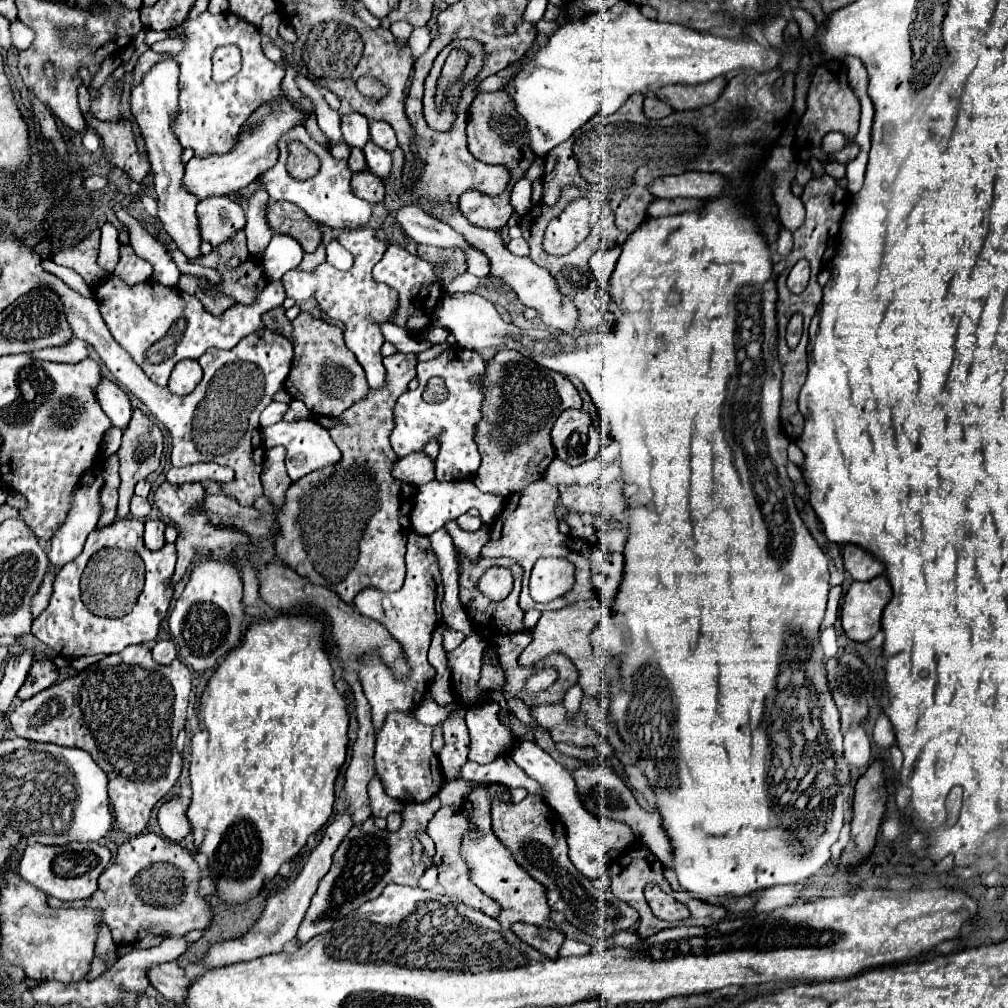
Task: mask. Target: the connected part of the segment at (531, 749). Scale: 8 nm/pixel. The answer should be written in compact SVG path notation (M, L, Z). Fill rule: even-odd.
M518 742L514 750L510 752L510 758L534 780L538 780L548 794L548 804L558 812L566 826L566 838L570 846L570 860L574 866L586 876L586 878L598 878L600 872L606 870L608 866L608 852L610 850L624 850L634 842L632 830L628 824L620 824L620 820L608 820L608 818L598 818L592 816L584 804L580 804L580 796L576 796L576 782L572 780L572 772L552 760L550 754L546 754L540 746L534 742Z

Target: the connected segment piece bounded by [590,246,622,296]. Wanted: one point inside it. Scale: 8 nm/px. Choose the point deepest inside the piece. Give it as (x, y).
(602, 262)

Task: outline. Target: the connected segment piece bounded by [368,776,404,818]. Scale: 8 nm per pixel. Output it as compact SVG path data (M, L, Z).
M378 776L370 782L368 794L370 794L370 806L372 806L372 814L374 816L386 818L392 812L398 812L400 814L404 810L404 804L402 802L396 802L396 800L392 800L392 798L386 796L386 792L384 792L382 782L378 780Z

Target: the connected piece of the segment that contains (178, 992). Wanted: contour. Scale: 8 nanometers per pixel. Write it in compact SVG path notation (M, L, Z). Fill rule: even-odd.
M176 962L158 964L158 966L148 968L148 982L170 1002L178 1002L190 984L184 970Z

